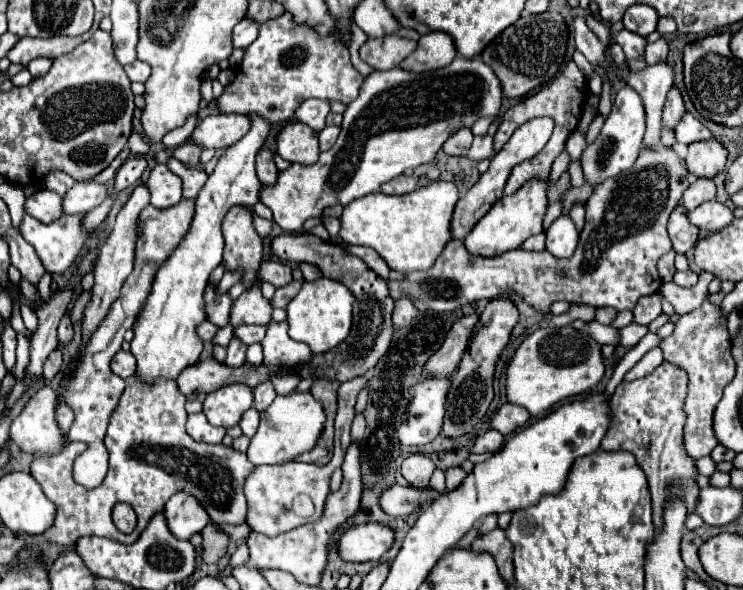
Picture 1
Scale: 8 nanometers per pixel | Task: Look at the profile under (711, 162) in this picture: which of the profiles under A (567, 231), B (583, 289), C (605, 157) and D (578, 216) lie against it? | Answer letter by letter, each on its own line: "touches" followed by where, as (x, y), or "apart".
A: apart
B: touches (687, 169)
C: apart
D: apart

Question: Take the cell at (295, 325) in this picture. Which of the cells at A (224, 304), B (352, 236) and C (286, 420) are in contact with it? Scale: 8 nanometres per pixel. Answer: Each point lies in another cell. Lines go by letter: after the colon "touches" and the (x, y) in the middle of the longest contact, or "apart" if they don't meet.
A: apart
B: apart
C: apart

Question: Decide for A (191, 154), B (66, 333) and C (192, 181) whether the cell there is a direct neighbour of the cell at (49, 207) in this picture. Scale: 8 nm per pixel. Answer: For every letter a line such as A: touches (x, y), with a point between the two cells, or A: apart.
A: apart
B: apart
C: apart

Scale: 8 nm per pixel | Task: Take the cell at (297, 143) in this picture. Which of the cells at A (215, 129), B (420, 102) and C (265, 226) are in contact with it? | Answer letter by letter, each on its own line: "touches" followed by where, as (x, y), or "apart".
A: apart
B: touches (307, 165)
C: apart

